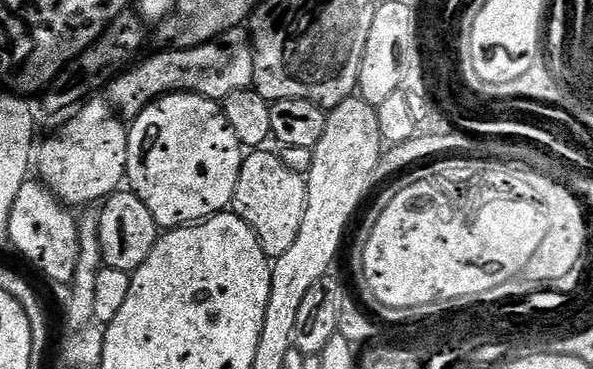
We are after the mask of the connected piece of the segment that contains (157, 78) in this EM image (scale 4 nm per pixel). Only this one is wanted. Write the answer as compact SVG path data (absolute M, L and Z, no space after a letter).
M243 28L226 30L200 46L163 48L160 54L145 58L117 75L105 90L112 107L127 120L133 120L150 102L172 92L222 100L233 92L252 89L255 80L255 48L250 33Z

